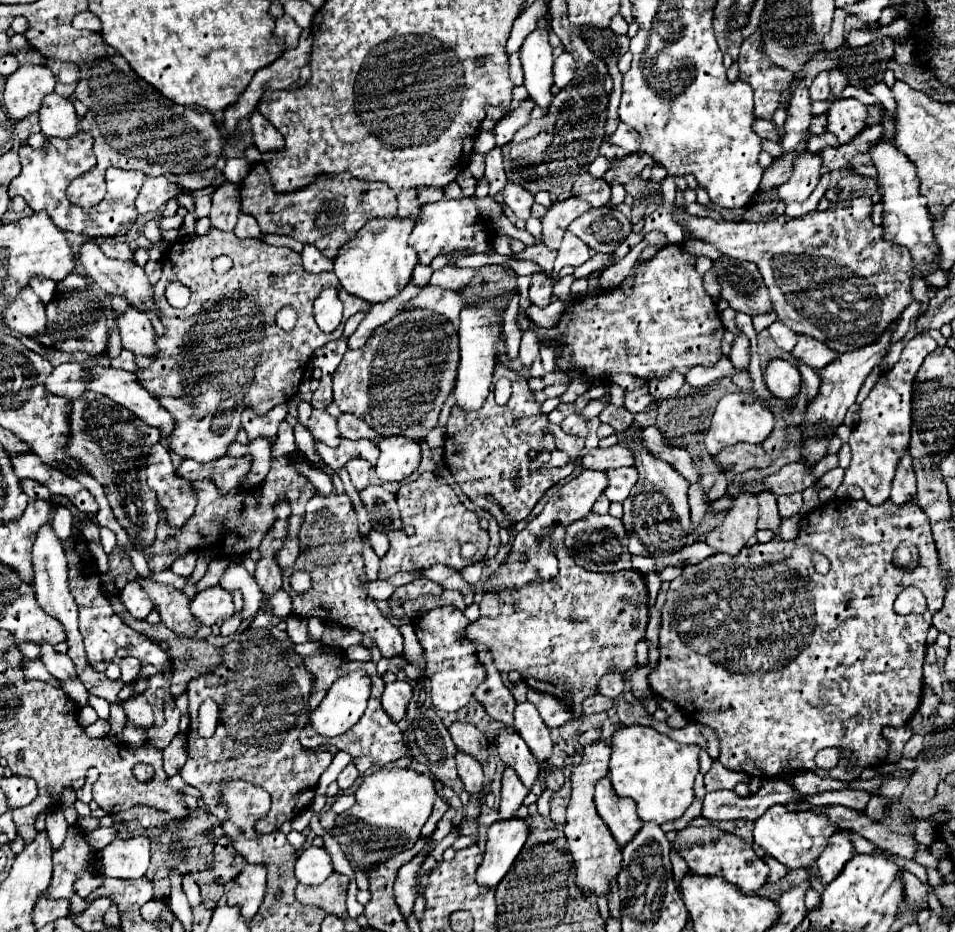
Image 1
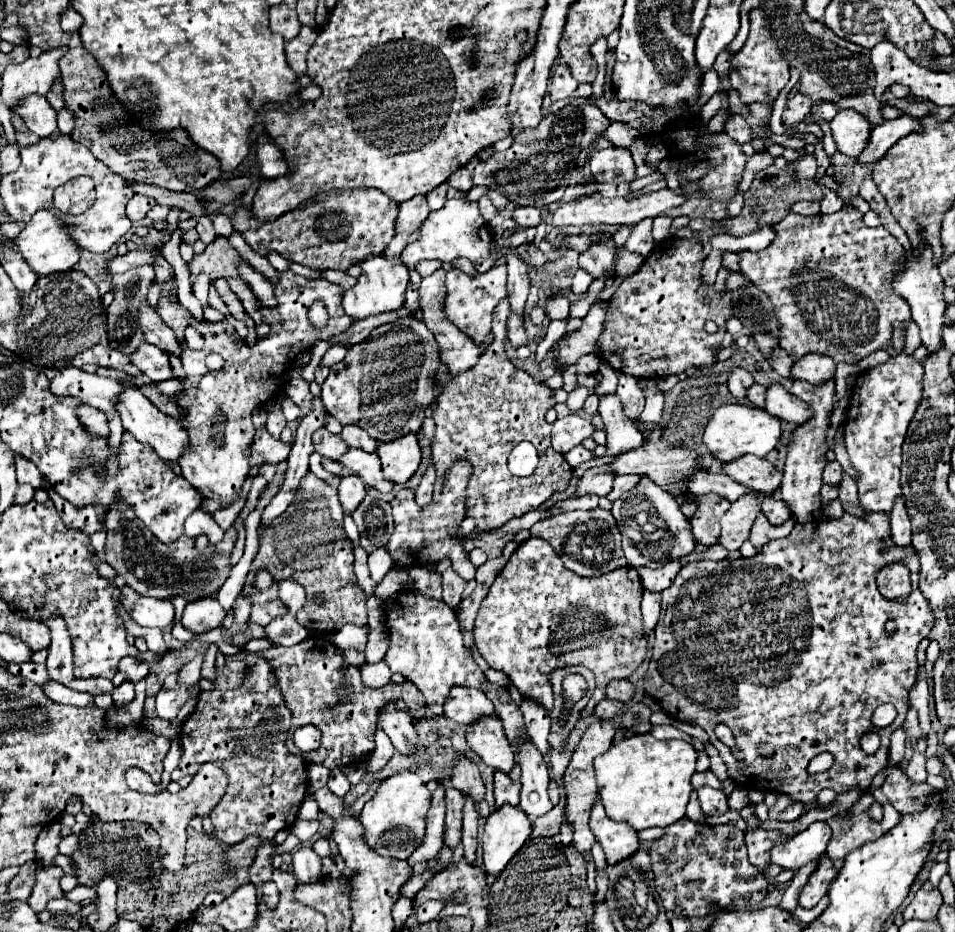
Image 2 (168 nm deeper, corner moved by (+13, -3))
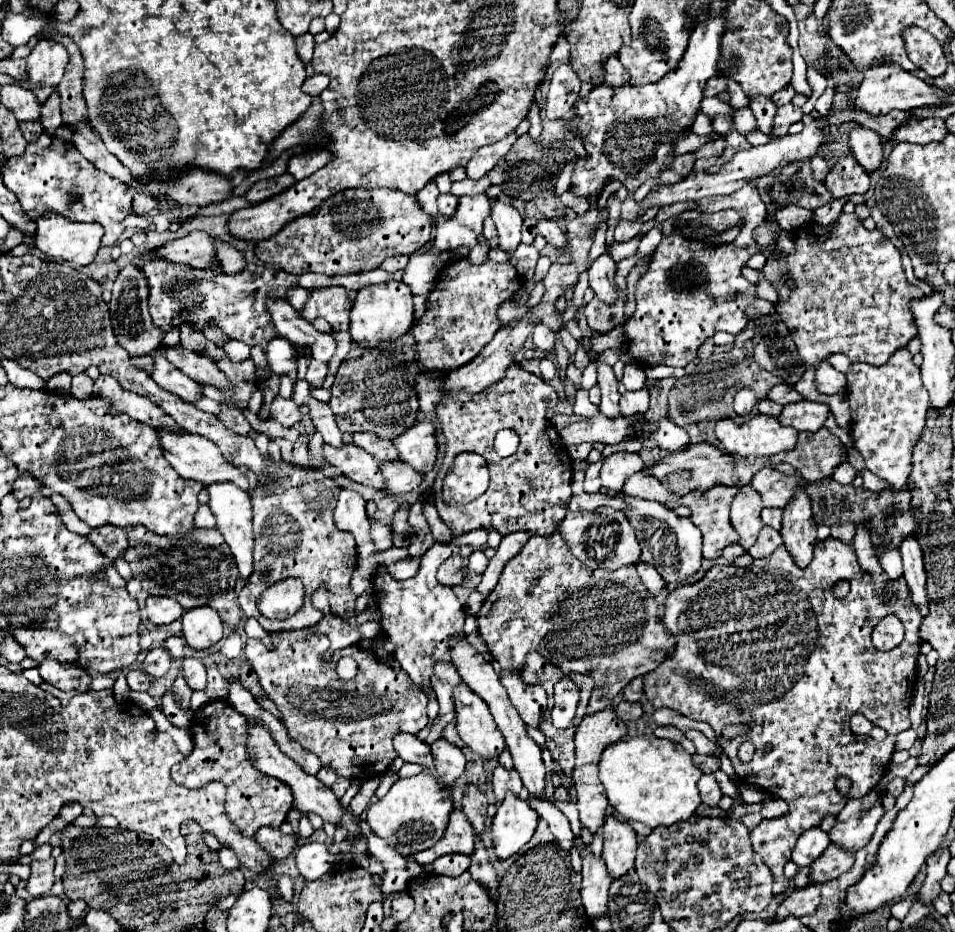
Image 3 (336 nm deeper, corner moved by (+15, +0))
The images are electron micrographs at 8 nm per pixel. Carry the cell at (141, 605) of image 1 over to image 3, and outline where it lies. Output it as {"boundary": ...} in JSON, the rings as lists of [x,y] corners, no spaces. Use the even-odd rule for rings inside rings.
{"boundary":[[[147,597],[145,601],[145,613],[147,619],[153,625],[169,625],[175,619],[179,619],[183,615],[183,607],[173,601],[173,599],[165,599],[165,597]]]}

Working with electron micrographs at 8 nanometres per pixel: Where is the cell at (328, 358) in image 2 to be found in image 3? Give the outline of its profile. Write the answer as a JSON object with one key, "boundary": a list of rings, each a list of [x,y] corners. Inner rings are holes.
{"boundary":[[[313,361],[313,363],[309,365],[309,369],[307,369],[305,379],[309,381],[309,385],[321,387],[325,375],[327,375],[327,363],[323,363],[323,361]]]}

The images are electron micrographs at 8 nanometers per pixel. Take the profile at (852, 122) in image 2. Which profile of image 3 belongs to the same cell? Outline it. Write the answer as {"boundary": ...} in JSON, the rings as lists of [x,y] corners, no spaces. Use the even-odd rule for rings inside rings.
{"boundary":[[[853,127],[849,131],[847,143],[853,151],[853,157],[857,159],[857,163],[865,169],[865,171],[875,171],[881,165],[883,159],[883,149],[881,149],[881,137],[867,129],[867,127]]]}

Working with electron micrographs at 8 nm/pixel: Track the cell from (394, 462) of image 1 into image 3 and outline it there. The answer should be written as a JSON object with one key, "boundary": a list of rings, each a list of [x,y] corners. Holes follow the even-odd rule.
{"boundary":[[[421,421],[393,439],[399,453],[399,461],[413,467],[417,473],[427,473],[433,469],[437,447],[435,447],[435,425],[431,421]]]}

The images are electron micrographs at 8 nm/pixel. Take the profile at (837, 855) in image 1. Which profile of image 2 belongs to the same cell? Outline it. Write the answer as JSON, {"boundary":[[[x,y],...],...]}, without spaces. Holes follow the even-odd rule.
{"boundary":[[[823,856],[819,868],[813,872],[809,882],[803,886],[799,900],[797,900],[797,906],[807,908],[807,910],[813,908],[827,894],[831,882],[835,880],[835,874],[837,874],[837,870],[831,866],[831,860],[827,856]]]}

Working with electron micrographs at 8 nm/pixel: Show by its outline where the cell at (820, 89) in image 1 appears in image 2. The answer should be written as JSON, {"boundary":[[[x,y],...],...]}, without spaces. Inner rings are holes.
{"boundary":[[[801,92],[793,94],[793,98],[787,102],[787,108],[783,112],[783,126],[789,128],[789,126],[793,126],[797,122],[803,122],[805,116],[811,112],[811,106],[813,106],[811,98],[803,96]]]}

